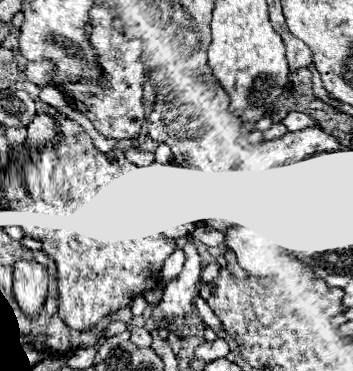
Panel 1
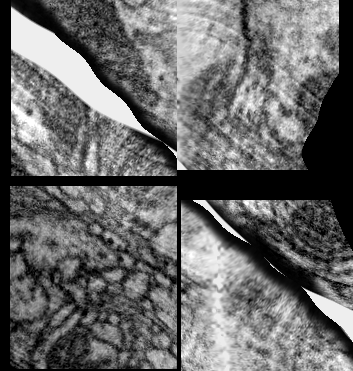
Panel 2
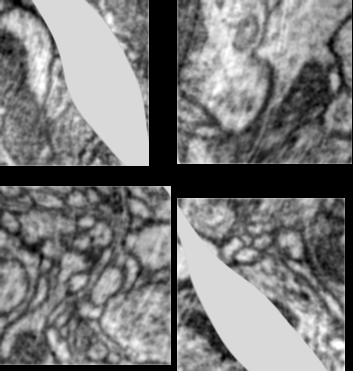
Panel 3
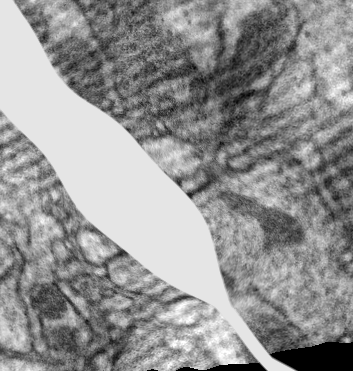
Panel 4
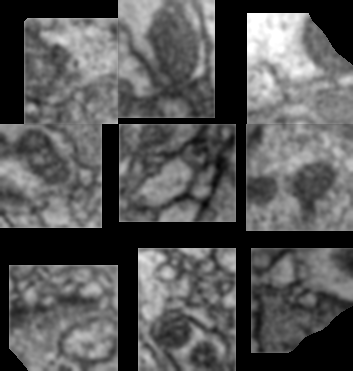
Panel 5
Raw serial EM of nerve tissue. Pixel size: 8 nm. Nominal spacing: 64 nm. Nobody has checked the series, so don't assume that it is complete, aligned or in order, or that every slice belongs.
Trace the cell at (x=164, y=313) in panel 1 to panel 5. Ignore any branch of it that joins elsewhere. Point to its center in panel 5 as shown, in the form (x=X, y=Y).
(x=180, y=216)

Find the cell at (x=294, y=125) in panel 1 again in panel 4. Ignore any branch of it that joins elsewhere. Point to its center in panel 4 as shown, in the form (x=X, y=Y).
(x=311, y=157)

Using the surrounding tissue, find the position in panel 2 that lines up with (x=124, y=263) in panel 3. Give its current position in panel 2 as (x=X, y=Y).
(x=141, y=265)

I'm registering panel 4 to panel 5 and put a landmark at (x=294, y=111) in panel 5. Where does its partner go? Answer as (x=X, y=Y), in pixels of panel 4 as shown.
(x=312, y=133)

